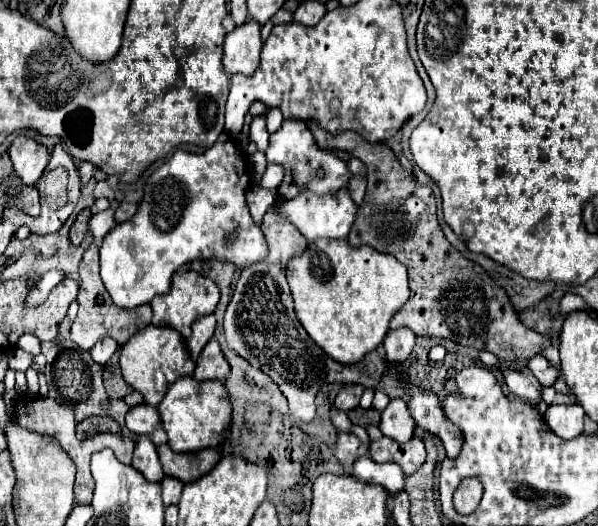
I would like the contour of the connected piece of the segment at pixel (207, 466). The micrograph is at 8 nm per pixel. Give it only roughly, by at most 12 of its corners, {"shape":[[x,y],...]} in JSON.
{"shape":[[159,445],[163,473],[189,483],[209,473],[221,447],[173,453]]}

